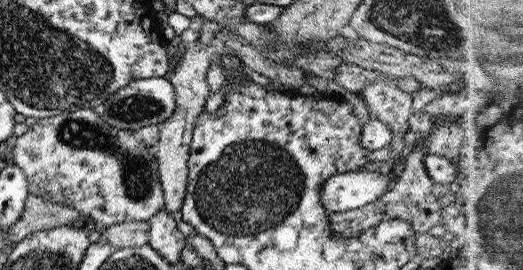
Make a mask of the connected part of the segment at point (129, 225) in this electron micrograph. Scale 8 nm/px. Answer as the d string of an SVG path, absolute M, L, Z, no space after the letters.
M129 221L101 228L112 249L138 247L147 243L149 225L147 221Z

